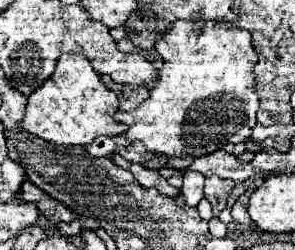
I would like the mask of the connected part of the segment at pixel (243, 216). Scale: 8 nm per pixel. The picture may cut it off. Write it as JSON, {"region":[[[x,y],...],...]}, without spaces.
{"region":[[[252,190],[245,192],[245,194],[241,195],[239,199],[237,199],[235,205],[233,205],[233,209],[231,209],[231,215],[233,215],[233,219],[235,221],[239,221],[239,223],[243,223],[245,227],[251,227],[253,223],[251,223],[251,219],[249,219],[249,213],[247,211],[248,203]]]}

